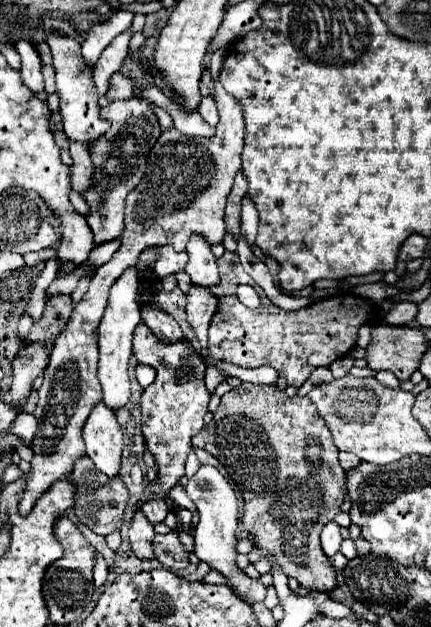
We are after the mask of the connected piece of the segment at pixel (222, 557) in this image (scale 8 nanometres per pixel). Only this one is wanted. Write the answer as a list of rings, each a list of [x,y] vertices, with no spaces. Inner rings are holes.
[[[201,466],[187,482],[187,492],[197,506],[199,524],[195,528],[195,554],[201,562],[207,562],[211,570],[217,570],[227,578],[235,596],[239,596],[247,604],[265,600],[265,586],[259,580],[251,580],[235,562],[237,556],[237,528],[239,528],[239,506],[231,484],[219,474],[213,466]]]

